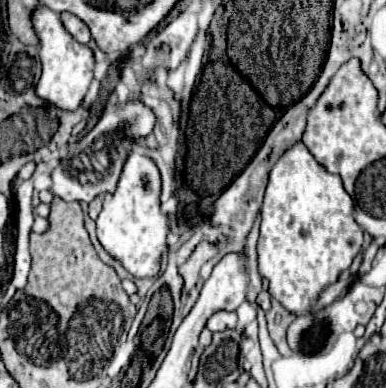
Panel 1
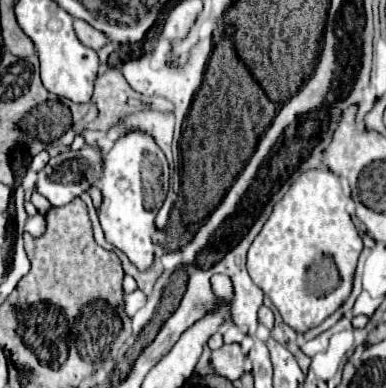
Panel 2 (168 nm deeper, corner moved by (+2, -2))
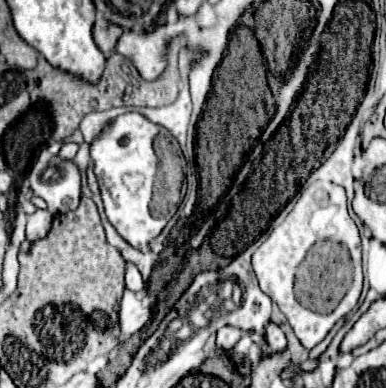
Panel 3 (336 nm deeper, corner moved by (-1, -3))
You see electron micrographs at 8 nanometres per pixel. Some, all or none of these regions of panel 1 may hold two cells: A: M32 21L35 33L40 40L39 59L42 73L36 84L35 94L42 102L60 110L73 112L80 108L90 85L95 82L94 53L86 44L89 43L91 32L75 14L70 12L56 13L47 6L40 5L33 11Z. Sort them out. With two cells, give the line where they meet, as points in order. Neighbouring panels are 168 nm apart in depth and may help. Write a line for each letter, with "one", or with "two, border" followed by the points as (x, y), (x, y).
A: two, border (59, 13), (58, 16), (62, 25), (80, 43), (85, 45)

